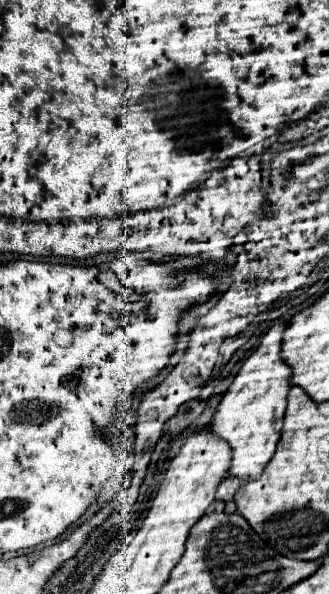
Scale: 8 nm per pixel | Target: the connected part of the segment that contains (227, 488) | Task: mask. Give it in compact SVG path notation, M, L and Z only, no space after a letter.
M237 477L235 478L227 478L223 480L217 489L215 498L217 500L221 500L225 503L224 512L230 514L236 510L236 503L234 496L238 489L244 484L242 479Z

